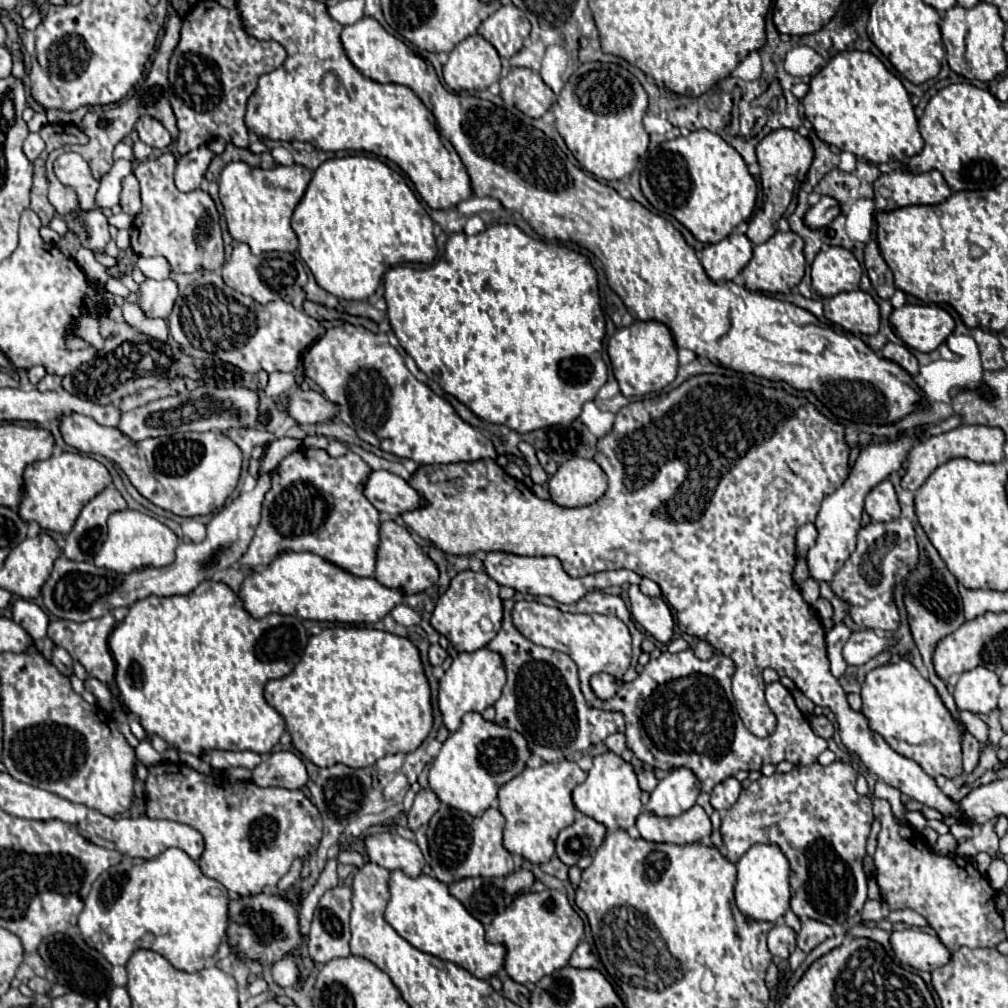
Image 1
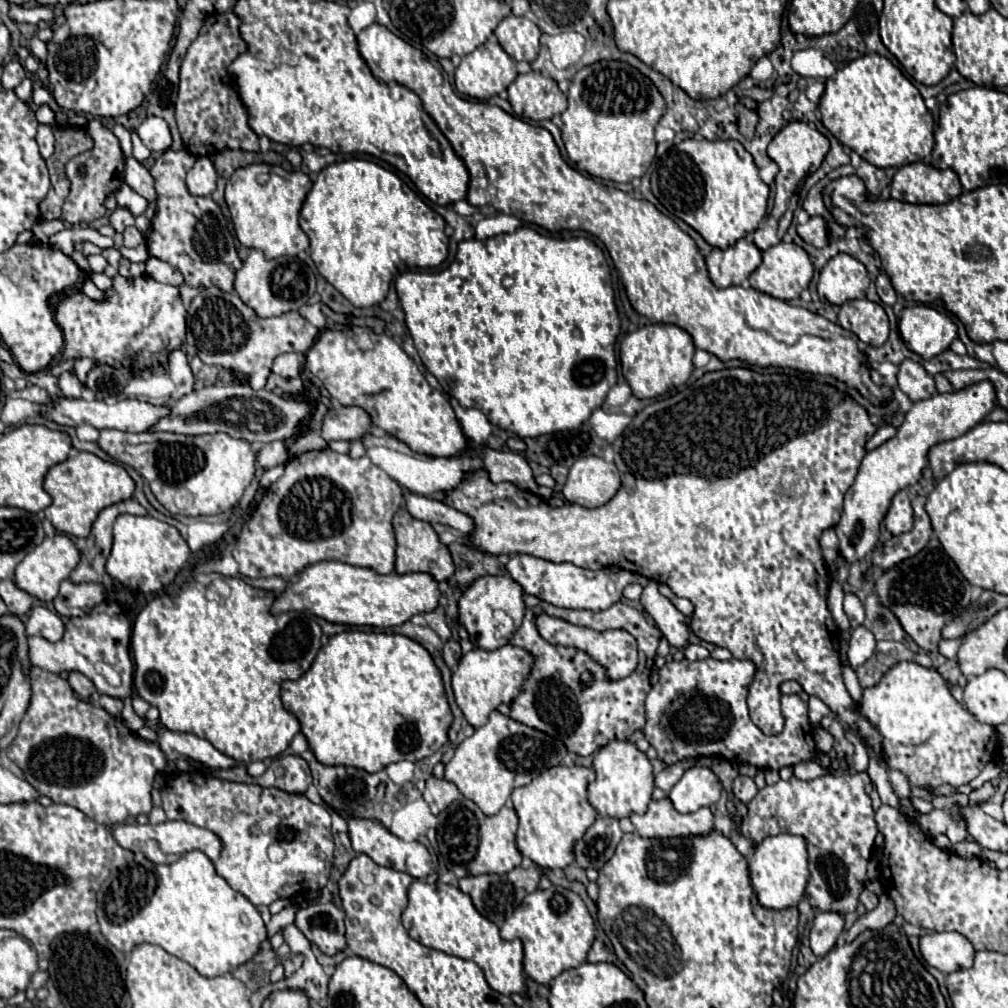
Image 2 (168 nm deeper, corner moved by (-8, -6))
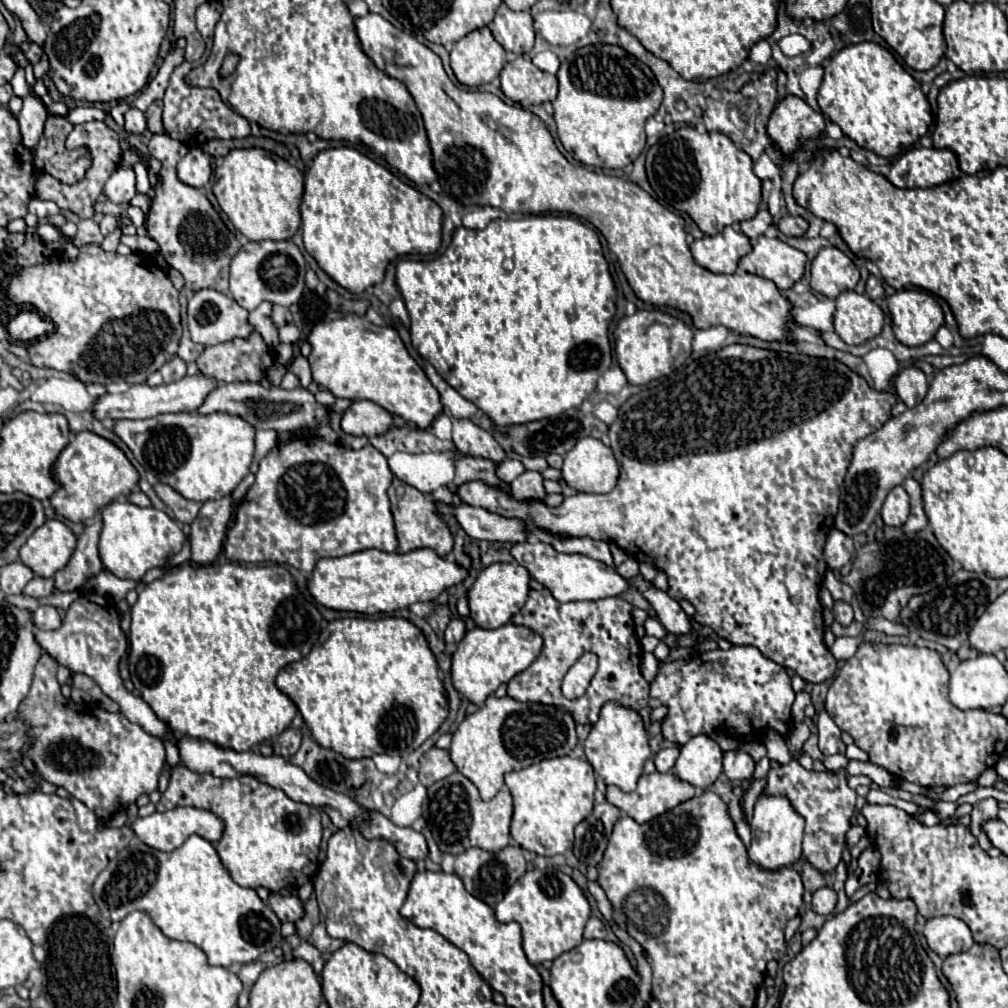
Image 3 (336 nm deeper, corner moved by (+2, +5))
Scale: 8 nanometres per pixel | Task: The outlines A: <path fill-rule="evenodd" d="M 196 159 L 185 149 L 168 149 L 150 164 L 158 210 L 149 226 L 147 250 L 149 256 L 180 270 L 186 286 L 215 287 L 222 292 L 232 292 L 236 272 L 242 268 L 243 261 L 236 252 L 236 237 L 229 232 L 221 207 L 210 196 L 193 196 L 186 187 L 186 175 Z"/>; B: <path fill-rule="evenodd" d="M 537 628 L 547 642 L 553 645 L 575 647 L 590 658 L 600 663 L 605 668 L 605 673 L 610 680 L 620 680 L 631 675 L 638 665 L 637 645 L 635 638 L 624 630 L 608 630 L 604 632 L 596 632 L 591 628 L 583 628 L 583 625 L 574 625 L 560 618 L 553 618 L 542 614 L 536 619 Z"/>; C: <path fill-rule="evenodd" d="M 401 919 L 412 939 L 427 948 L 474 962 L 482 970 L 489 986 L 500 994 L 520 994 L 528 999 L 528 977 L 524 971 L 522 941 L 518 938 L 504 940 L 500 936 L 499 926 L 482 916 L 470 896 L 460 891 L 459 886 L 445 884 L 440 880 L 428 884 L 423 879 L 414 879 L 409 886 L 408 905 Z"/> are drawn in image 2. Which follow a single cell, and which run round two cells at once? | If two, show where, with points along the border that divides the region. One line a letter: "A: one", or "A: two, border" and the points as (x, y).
A: one
B: one
C: one

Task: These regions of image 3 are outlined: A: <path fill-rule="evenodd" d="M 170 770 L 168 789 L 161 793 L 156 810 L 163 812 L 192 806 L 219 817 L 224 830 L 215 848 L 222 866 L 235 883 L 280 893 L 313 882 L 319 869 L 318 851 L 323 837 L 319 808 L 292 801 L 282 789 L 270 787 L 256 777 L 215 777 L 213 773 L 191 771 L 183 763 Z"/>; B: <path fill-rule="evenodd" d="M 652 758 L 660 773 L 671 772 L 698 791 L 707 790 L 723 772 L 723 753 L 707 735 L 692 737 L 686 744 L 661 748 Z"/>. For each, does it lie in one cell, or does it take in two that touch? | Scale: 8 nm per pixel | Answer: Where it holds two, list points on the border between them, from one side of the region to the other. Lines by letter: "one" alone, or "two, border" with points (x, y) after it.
A: one
B: two, border (681, 746), (675, 759), (671, 772)

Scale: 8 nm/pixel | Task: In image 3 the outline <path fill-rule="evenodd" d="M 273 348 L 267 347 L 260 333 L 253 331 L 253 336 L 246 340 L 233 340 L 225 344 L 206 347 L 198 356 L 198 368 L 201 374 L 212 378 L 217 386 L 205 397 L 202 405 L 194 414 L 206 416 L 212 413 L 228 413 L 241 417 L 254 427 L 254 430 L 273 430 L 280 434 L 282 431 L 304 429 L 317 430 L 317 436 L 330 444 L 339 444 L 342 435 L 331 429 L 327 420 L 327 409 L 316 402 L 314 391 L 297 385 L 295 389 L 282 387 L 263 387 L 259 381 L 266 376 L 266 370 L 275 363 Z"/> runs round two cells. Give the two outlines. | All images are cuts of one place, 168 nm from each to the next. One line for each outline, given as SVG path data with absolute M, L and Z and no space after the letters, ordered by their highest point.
M253 331L253 336L246 340L233 340L225 344L206 347L198 356L198 368L201 374L215 382L231 383L238 381L259 382L266 376L266 370L275 363L273 348L267 347L260 333Z
M238 381L231 383L217 382L217 386L205 397L202 405L194 411L194 414L206 416L212 413L228 413L235 417L241 417L254 427L254 430L273 430L280 434L282 431L296 431L304 429L317 430L317 436L330 444L339 444L342 435L331 429L327 420L327 409L316 402L314 391L310 388L297 385L295 389L282 389L282 387L263 387L260 382Z

